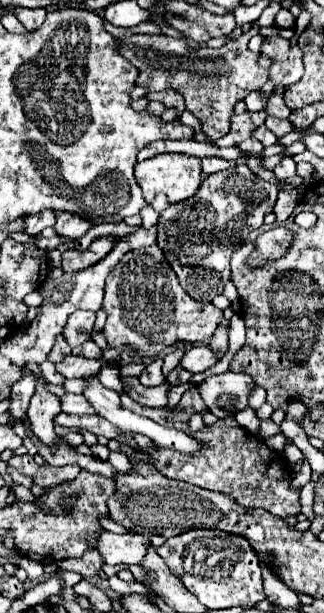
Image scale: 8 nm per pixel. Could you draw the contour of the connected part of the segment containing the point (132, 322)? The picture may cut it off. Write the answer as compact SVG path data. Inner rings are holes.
M158 246L142 248L138 252L130 250L122 256L118 268L114 268L106 278L102 308L108 314L104 326L108 346L128 344L134 356L140 358L154 358L166 346L172 346L176 342L204 344L210 340L210 336L218 328L218 322L222 320L222 310L212 306L210 302L194 300L182 290L178 278L174 276L174 270L166 262Z

